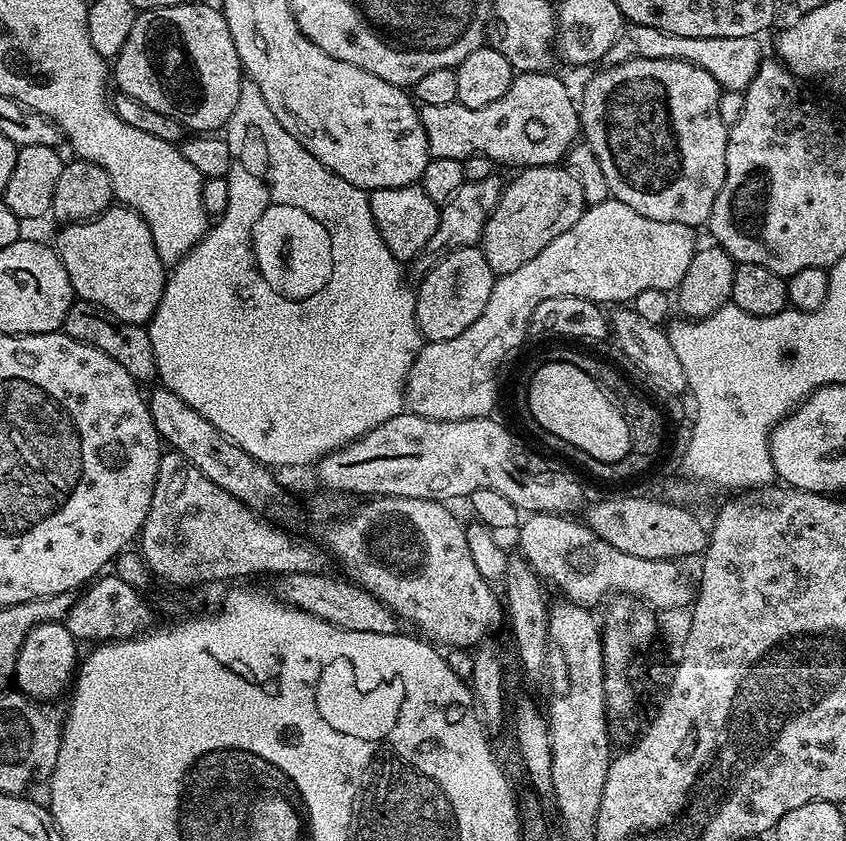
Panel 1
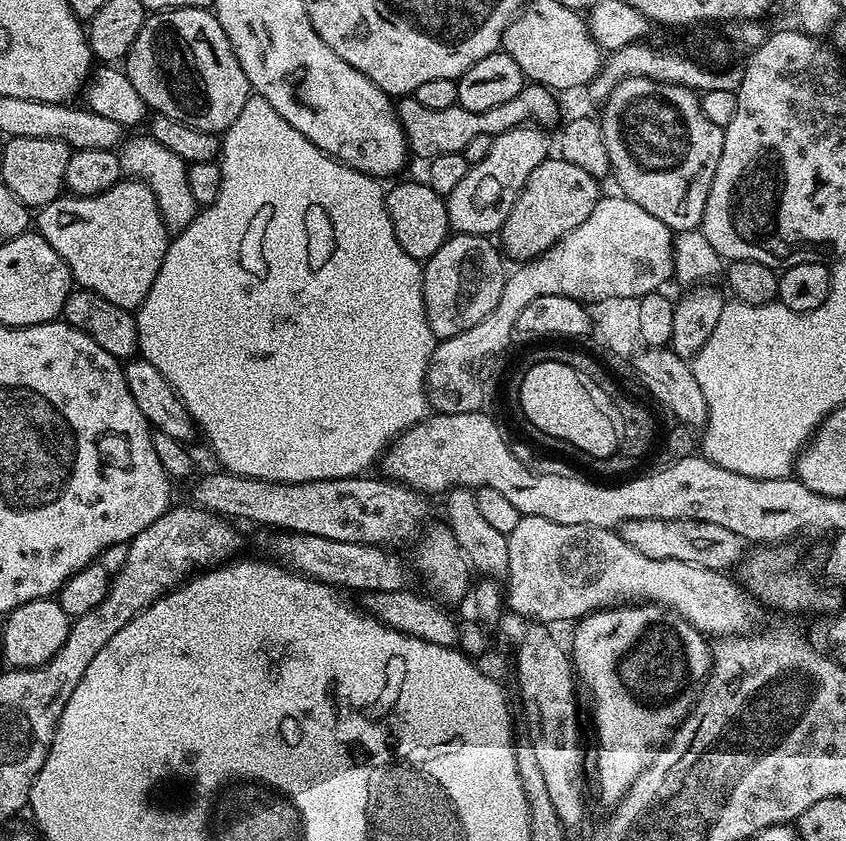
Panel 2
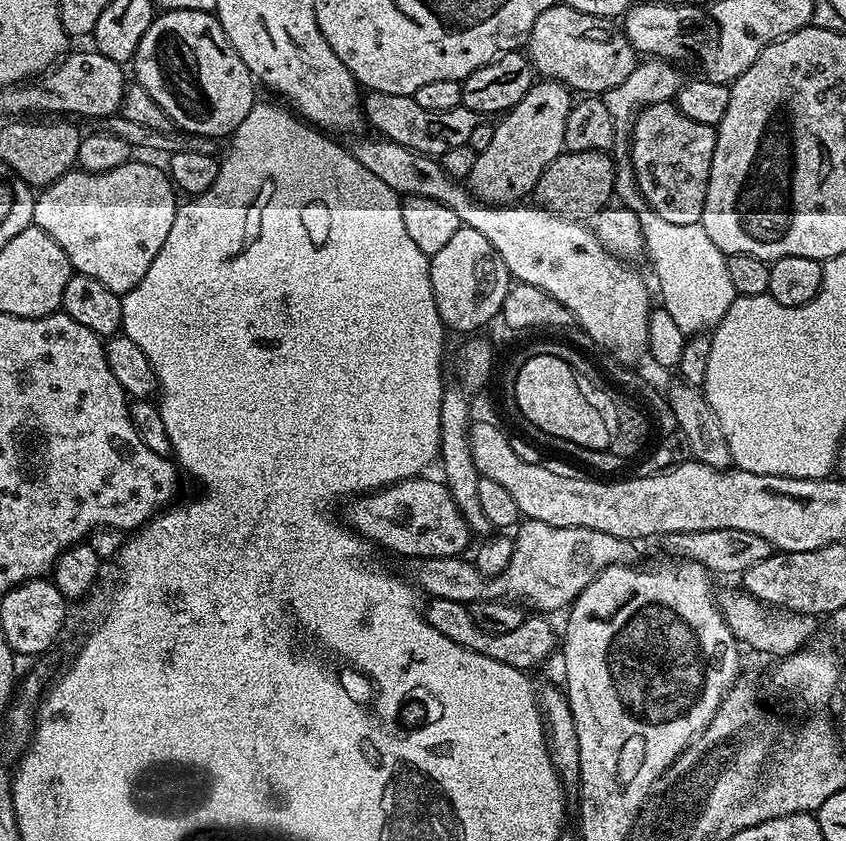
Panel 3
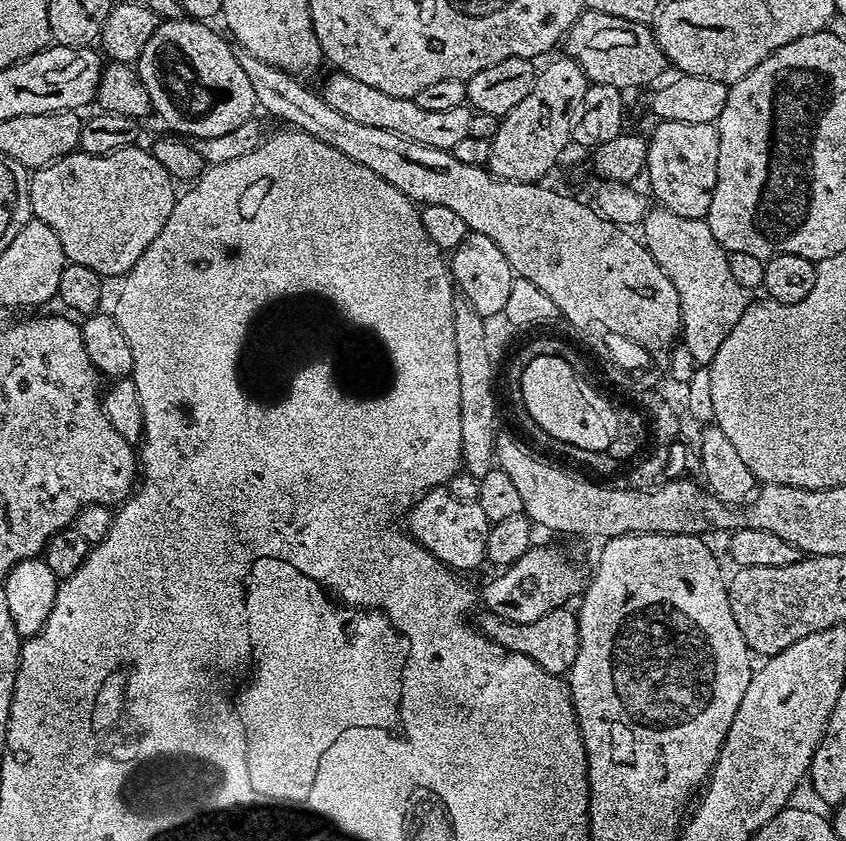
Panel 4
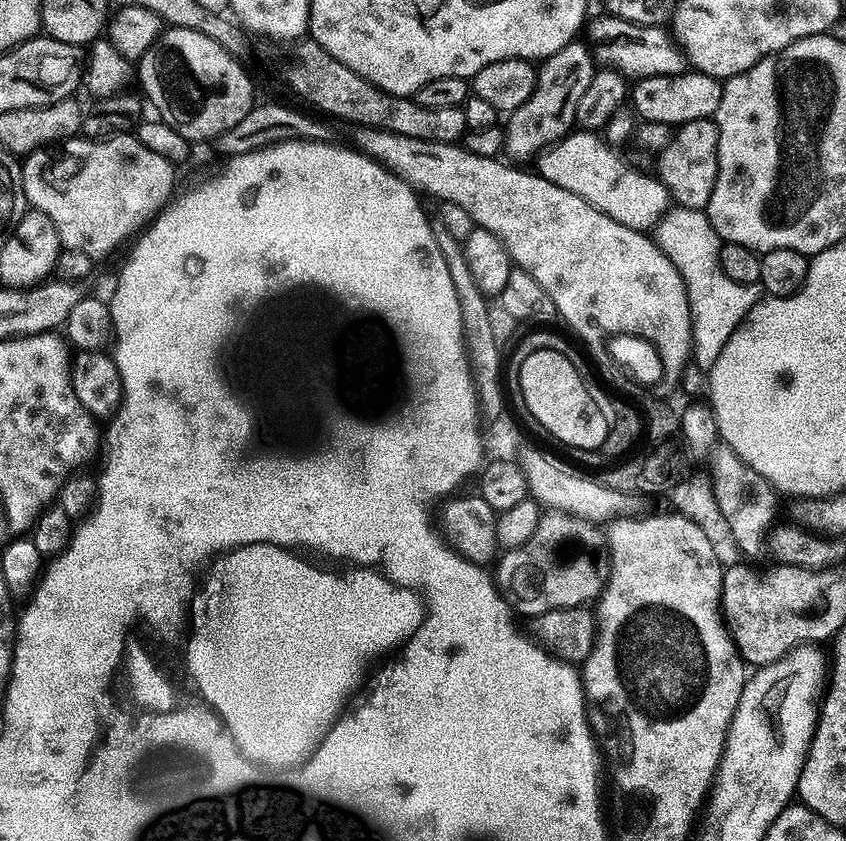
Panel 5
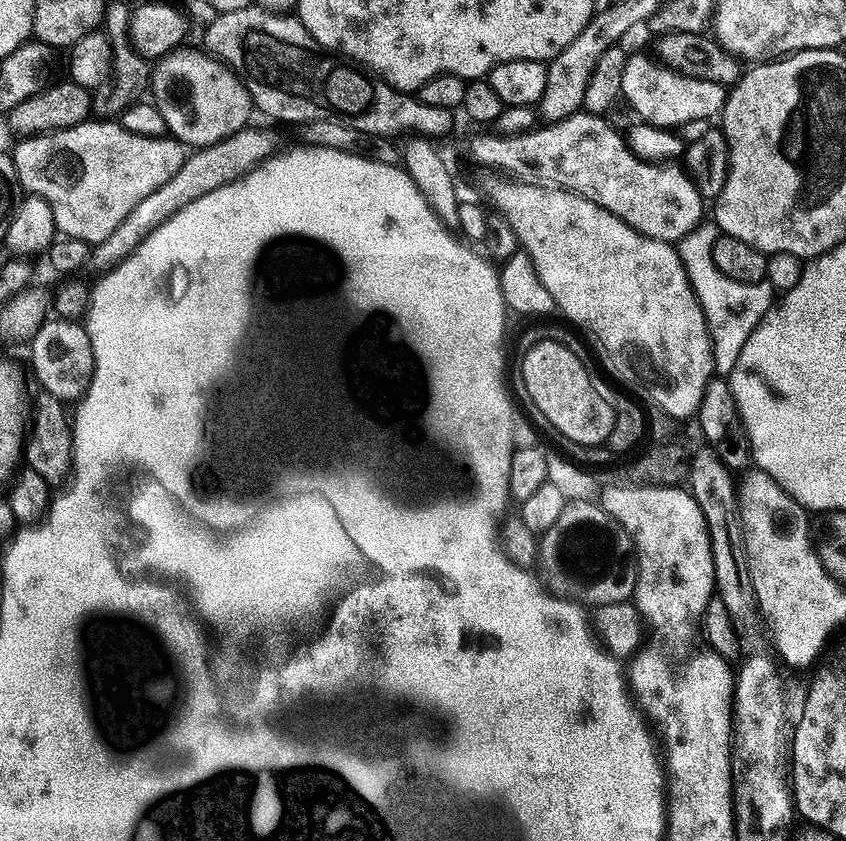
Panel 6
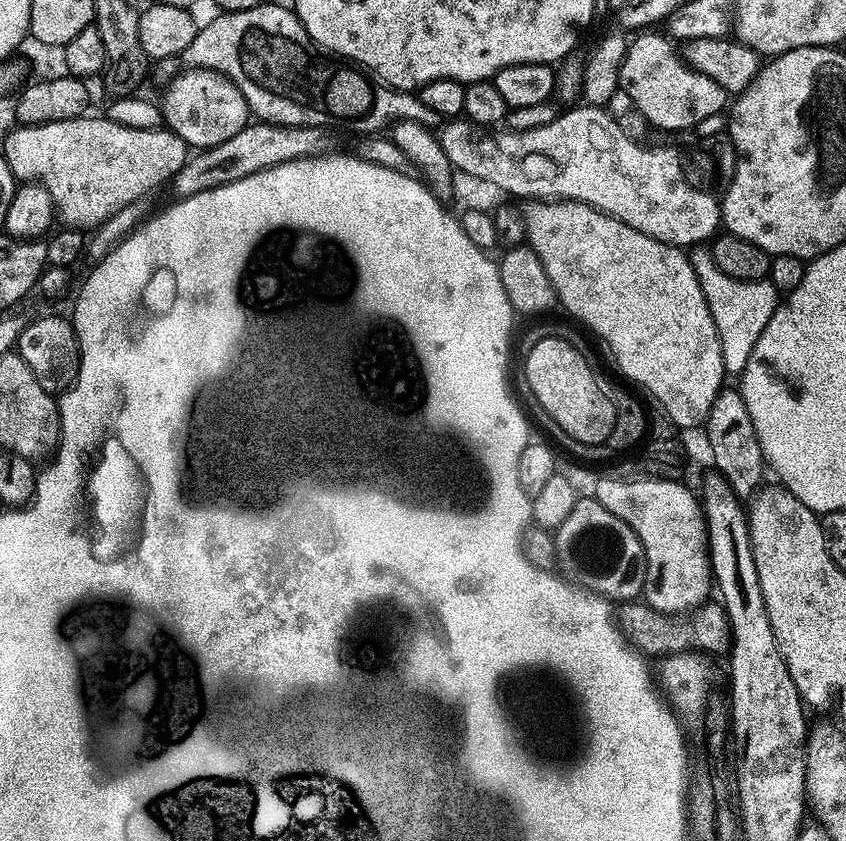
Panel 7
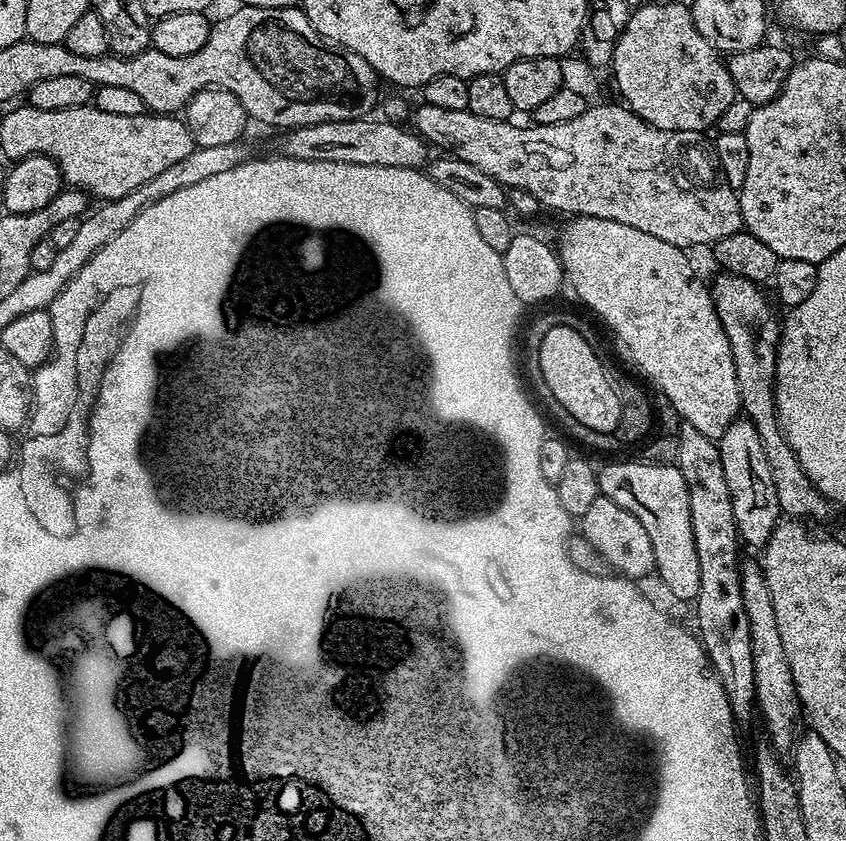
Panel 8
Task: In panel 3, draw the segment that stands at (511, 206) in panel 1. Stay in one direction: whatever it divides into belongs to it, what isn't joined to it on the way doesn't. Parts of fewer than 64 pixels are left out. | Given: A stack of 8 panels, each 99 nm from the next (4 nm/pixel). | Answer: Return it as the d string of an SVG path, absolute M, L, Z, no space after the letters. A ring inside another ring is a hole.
M607 151L602 152L561 152L538 178L534 200L539 207L568 220L587 221L599 216L600 212L613 199L616 165Z

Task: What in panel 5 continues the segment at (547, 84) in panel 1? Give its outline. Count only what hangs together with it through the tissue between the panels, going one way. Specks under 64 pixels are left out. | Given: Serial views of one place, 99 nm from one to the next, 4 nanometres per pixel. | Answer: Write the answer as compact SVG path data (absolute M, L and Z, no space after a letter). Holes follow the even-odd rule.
M292 38L287 42L262 44L260 60L264 63L265 70L278 83L285 84L298 99L305 100L309 109L325 117L337 116L340 120L349 120L350 123L365 128L381 128L384 132L402 134L406 138L433 140L439 144L457 143L468 128L463 108L426 110L426 106L418 106L415 99L391 96L366 78L354 74L350 66L342 66L338 58L326 54L326 50L322 50L322 46L318 46L314 39Z

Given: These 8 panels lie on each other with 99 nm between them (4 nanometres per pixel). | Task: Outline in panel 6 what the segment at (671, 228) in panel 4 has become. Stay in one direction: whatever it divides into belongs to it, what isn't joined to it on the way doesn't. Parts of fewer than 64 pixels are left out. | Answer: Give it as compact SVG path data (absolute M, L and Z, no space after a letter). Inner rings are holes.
M704 218L695 224L685 236L678 241L680 261L688 275L690 286L702 306L702 314L706 318L708 337L712 343L712 362L715 371L727 374L740 356L746 338L750 336L754 326L764 317L774 303L774 289L766 278L757 284L734 282L734 278L726 278L718 266L714 266L714 242L721 235L715 219Z

